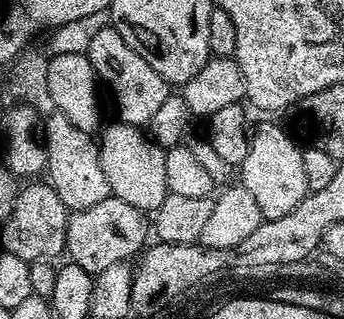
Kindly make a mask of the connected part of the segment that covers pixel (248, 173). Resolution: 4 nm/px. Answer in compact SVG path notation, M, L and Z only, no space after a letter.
M262 122L255 130L253 127L248 156L244 156L240 167L240 184L252 192L256 208L260 208L263 219L288 216L292 208L305 200L308 191L302 151L303 147L297 146L274 122Z

